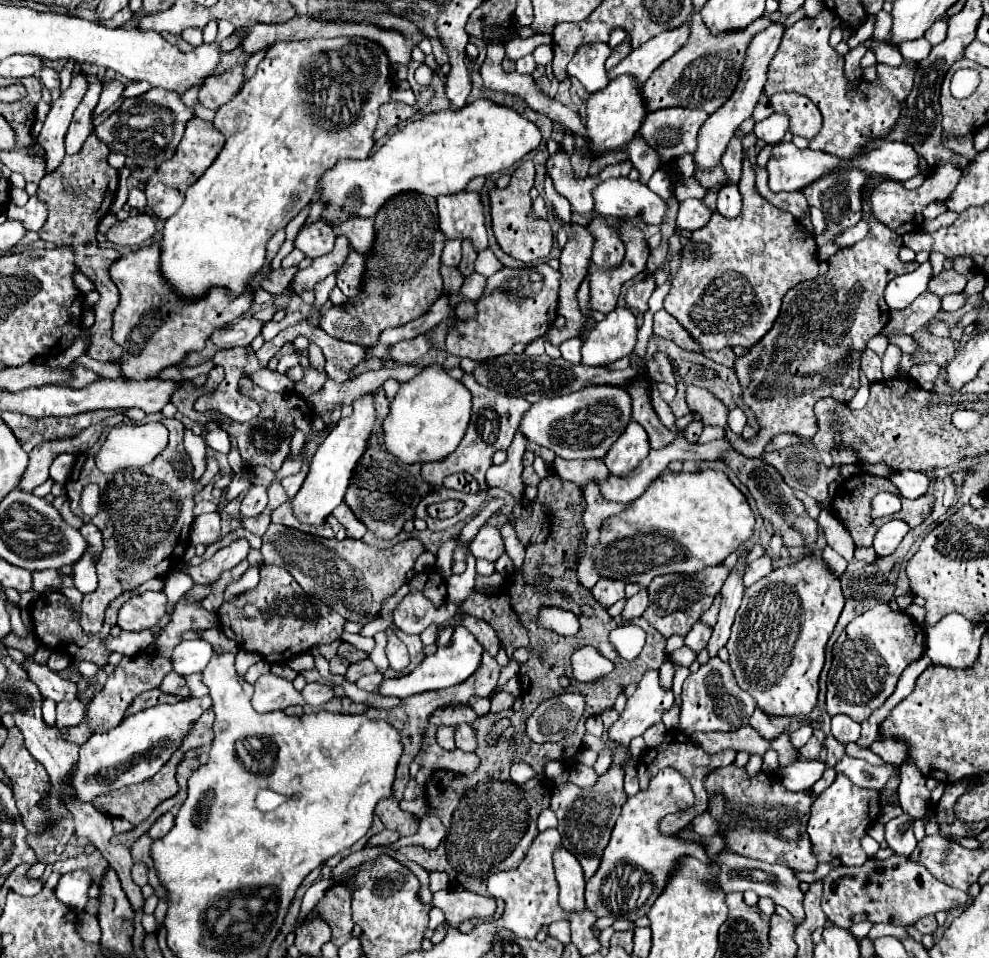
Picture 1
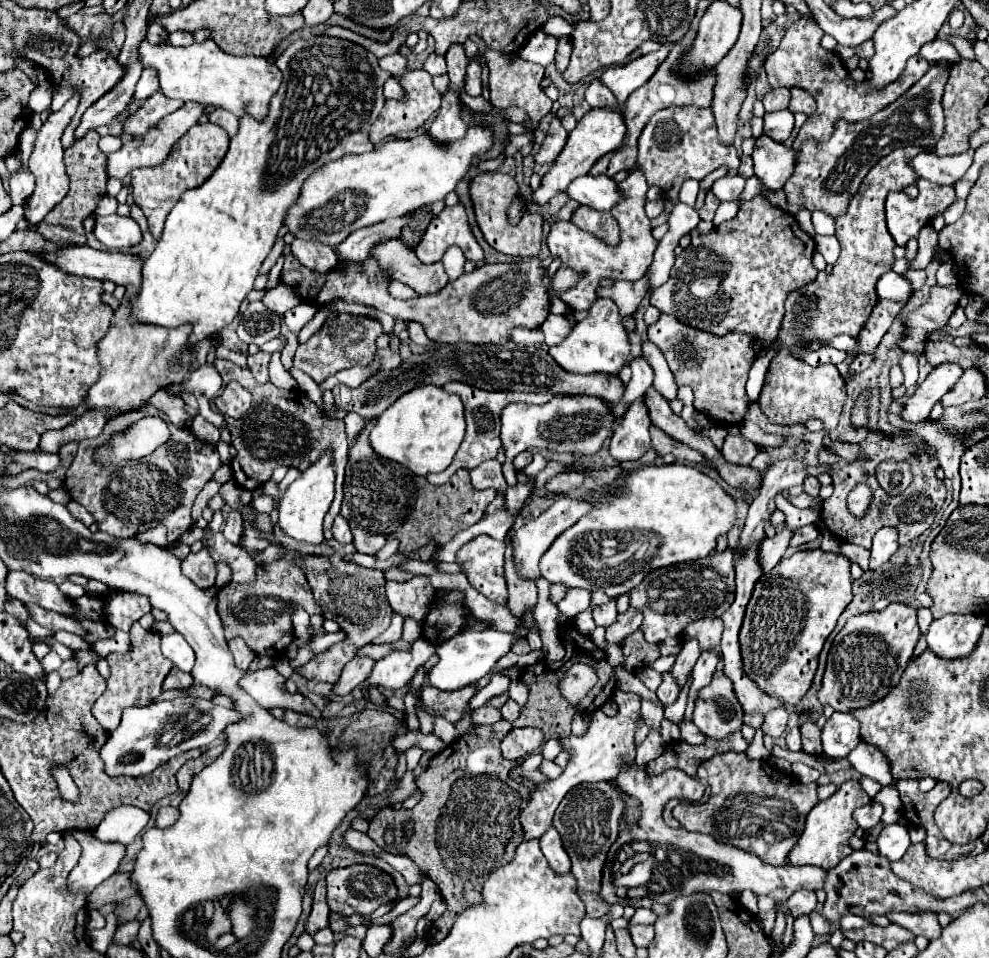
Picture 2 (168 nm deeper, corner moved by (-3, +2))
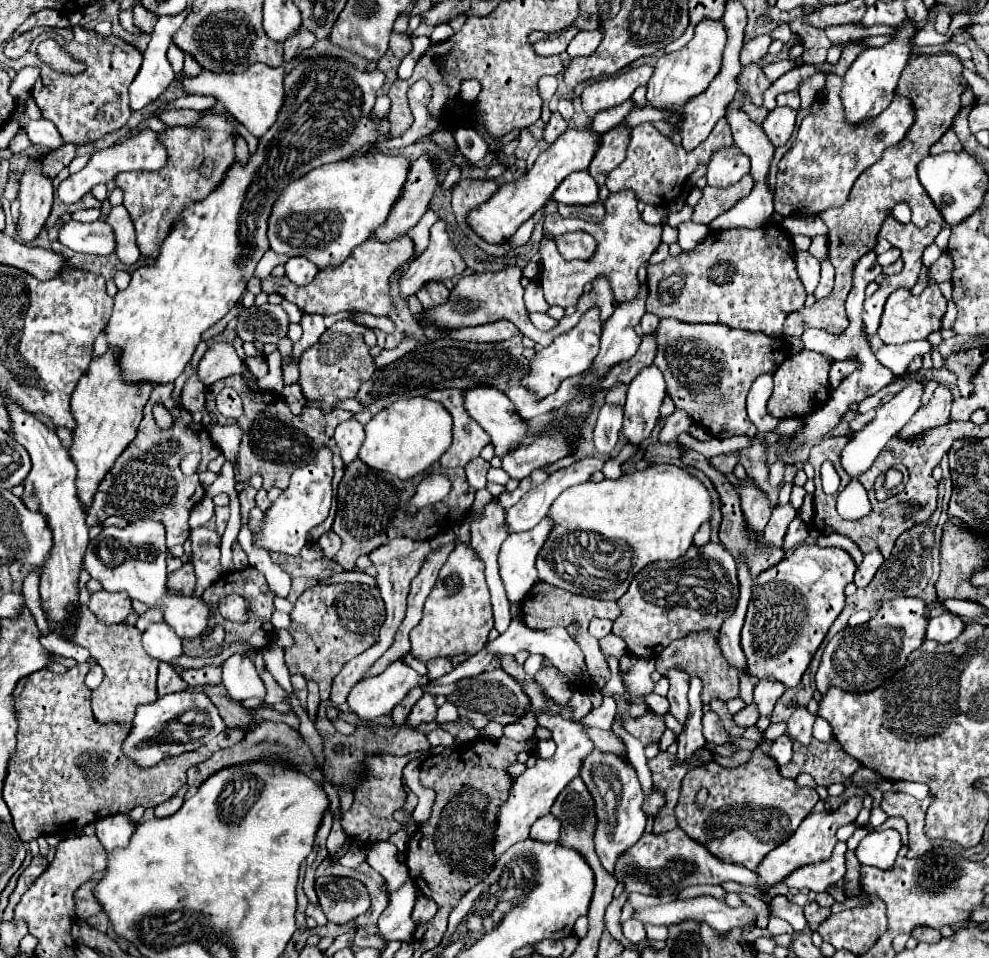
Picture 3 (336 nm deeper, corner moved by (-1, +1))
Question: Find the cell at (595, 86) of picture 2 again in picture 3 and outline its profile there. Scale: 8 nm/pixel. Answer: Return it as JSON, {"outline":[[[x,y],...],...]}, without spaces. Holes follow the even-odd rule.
{"outline":[[[627,100],[627,102],[615,106],[615,108],[607,110],[607,112],[599,112],[599,116],[595,116],[595,120],[591,122],[591,130],[593,132],[607,132],[607,130],[615,128],[633,110],[633,106],[635,104],[631,100]]]}

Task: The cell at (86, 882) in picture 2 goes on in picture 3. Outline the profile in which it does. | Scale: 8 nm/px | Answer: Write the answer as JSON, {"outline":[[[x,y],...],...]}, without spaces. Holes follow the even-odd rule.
{"outline":[[[111,814],[95,822],[95,832],[107,852],[125,846],[133,836],[135,828],[137,824],[127,814]]]}

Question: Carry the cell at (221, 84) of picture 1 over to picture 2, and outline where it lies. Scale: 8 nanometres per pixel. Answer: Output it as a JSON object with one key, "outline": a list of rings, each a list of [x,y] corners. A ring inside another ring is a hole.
{"outline":[[[189,101],[189,103],[185,103],[181,109],[177,109],[175,113],[167,115],[167,117],[165,117],[165,123],[161,123],[161,127],[157,127],[157,131],[149,131],[149,135],[145,135],[145,139],[131,139],[131,141],[127,141],[127,143],[121,147],[121,151],[107,155],[107,173],[109,173],[109,177],[123,179],[123,177],[129,175],[133,169],[161,165],[161,161],[165,161],[165,157],[169,155],[173,143],[177,143],[177,139],[183,137],[183,135],[187,133],[187,129],[195,125],[195,121],[199,121],[199,117],[205,113],[205,107],[207,107],[207,105]]]}

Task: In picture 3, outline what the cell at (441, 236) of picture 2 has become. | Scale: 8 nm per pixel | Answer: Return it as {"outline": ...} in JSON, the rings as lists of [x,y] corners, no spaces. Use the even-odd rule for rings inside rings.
{"outline":[[[439,220],[431,226],[429,248],[411,262],[409,270],[401,278],[399,294],[401,298],[409,298],[417,294],[425,284],[455,278],[463,270],[465,270],[465,262],[449,240],[447,224]]]}

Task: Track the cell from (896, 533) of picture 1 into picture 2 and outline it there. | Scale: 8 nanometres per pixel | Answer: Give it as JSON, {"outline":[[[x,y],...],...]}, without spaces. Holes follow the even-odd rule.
{"outline":[[[883,527],[875,533],[873,537],[873,547],[871,547],[871,561],[869,561],[869,569],[877,569],[881,567],[899,547],[899,531],[897,527]]]}

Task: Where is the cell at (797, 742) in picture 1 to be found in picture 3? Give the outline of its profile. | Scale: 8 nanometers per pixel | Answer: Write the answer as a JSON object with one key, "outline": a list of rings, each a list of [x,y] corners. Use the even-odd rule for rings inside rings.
{"outline":[[[785,734],[779,736],[779,738],[773,742],[771,750],[769,750],[769,756],[771,756],[779,766],[787,764],[787,762],[791,760],[791,754],[793,754],[793,750],[791,750],[791,740],[789,740]]]}

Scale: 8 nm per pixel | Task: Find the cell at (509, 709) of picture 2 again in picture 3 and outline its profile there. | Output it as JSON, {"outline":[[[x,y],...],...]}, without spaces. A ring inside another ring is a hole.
{"outline":[[[527,712],[523,718],[519,718],[515,724],[505,726],[505,736],[517,742],[529,742],[537,730],[537,720],[531,712]]]}

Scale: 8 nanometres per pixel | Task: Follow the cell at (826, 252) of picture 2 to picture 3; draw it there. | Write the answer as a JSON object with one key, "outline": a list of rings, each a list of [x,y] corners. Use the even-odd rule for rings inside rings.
{"outline":[[[829,260],[821,262],[821,282],[819,282],[816,290],[814,291],[815,298],[816,292],[820,292],[820,290],[831,290],[831,288],[833,288],[833,276],[835,276],[835,272],[833,272],[831,262],[829,262]]]}

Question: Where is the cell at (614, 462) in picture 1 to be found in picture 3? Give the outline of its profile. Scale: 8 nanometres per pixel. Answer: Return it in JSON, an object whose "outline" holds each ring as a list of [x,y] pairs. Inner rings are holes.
{"outline":[[[655,364],[639,370],[639,374],[627,384],[627,402],[623,408],[623,432],[627,440],[639,446],[655,428],[659,420],[659,408],[665,398],[665,380]]]}

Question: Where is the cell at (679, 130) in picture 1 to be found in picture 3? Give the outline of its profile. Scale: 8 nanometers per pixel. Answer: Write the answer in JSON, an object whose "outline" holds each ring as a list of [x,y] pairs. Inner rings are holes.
{"outline":[[[721,118],[717,122],[717,126],[713,128],[713,132],[709,134],[709,138],[697,146],[693,152],[685,152],[681,146],[675,146],[671,140],[667,140],[667,136],[663,136],[655,126],[651,124],[641,124],[631,128],[631,136],[629,136],[629,146],[627,146],[627,156],[625,160],[607,176],[607,188],[609,192],[621,192],[621,190],[631,190],[635,192],[635,198],[645,202],[645,204],[653,204],[653,206],[667,206],[671,204],[675,198],[681,196],[683,184],[685,180],[695,172],[697,164],[703,162],[707,164],[707,160],[711,158],[711,152],[715,152],[715,148],[723,148],[723,146],[731,146],[731,130],[725,118]]]}

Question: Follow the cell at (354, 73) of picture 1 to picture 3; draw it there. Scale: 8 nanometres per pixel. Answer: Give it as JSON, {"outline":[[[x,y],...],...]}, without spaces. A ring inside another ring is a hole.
{"outline":[[[317,58],[303,60],[285,76],[285,104],[279,112],[275,126],[259,140],[257,152],[251,156],[247,166],[235,162],[227,180],[219,184],[207,200],[193,202],[185,208],[183,220],[171,230],[161,246],[161,254],[153,266],[137,268],[131,276],[127,290],[117,292],[115,306],[109,322],[105,324],[107,346],[117,352],[117,366],[121,378],[129,384],[149,382],[153,386],[163,386],[175,382],[175,378],[185,370],[191,360],[201,334],[219,322],[239,300],[247,288],[249,278],[255,272],[257,262],[269,250],[267,244],[267,214],[271,214],[271,204],[275,196],[299,176],[313,168],[329,162],[339,162],[351,156],[357,148],[367,142],[375,142],[389,134],[389,122],[375,124],[369,120],[369,112],[375,104],[375,92],[385,84],[385,74],[379,70],[359,70],[345,60]]]}

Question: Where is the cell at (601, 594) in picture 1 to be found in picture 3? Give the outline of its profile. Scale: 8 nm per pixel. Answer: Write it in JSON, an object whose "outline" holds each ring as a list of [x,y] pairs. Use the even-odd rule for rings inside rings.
{"outline":[[[595,618],[595,620],[589,624],[589,634],[595,636],[595,638],[603,638],[603,636],[607,636],[607,634],[611,632],[611,626],[613,626],[613,622]]]}

